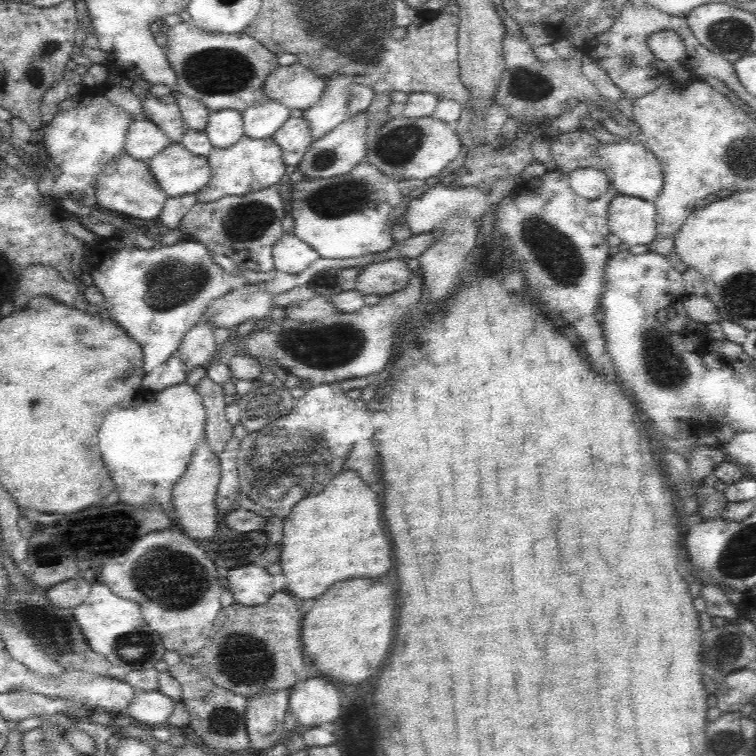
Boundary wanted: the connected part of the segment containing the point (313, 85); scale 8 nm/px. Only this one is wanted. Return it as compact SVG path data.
M299 62L289 66L278 65L275 70L268 75L263 87L268 99L282 103L290 110L298 108L303 111L315 105L316 102L324 96L326 88L328 88L322 77L312 72L310 67L304 67Z

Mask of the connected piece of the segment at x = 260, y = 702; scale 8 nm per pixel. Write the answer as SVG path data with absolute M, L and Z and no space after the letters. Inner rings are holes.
M288 689L260 694L247 698L245 727L254 750L270 749L282 743L288 734L284 728L284 716L289 708Z

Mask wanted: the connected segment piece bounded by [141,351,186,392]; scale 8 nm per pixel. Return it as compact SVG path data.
M177 351L159 367L153 368L152 372L145 373L141 384L148 390L160 392L160 390L167 389L169 386L182 384L185 380L186 369L184 369L184 363Z

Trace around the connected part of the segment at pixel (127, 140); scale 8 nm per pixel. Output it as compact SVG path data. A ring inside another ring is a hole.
M134 118L124 136L124 150L136 160L147 163L170 143L164 131L148 118Z

